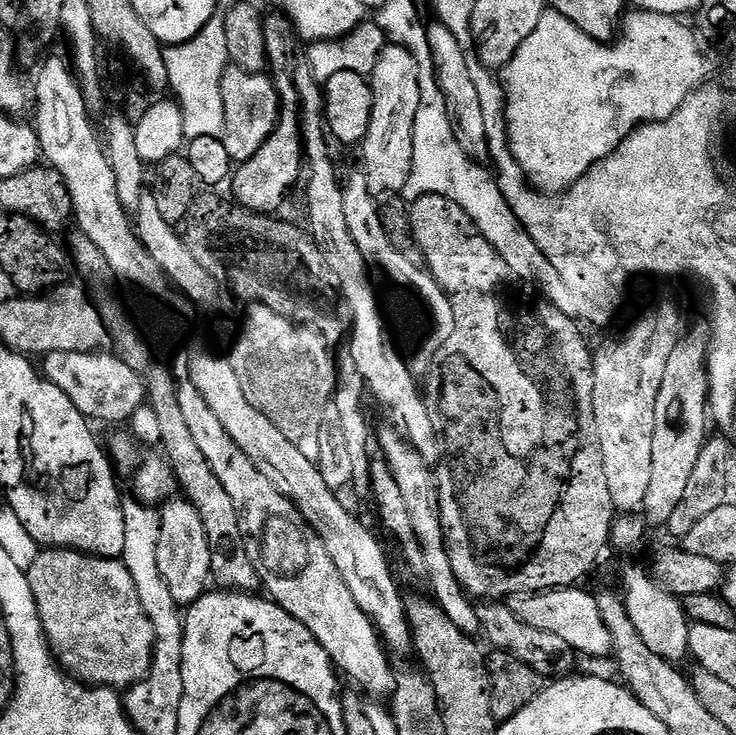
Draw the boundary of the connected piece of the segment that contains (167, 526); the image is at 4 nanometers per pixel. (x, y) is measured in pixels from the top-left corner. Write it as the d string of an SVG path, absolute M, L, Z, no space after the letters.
M173 497L161 507L160 513L158 570L176 604L188 608L207 593L211 581L211 556L206 530L198 510L186 498Z

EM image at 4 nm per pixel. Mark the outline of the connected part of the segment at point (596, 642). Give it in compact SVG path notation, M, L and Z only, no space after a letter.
M573 586L554 588L551 591L537 592L533 595L513 596L510 600L510 607L522 622L562 638L562 641L580 656L582 654L611 657L613 649L610 631L602 620L593 593L583 592L582 589L583 587Z

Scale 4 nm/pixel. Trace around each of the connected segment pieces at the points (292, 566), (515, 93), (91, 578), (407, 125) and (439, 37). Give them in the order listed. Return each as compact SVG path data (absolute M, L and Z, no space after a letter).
M191 382L179 385L177 398L191 436L234 502L246 550L263 591L318 638L333 665L343 675L345 672L361 693L369 692L372 698L391 697L396 688L396 672L388 662L390 656L386 645L372 619L360 609L358 602L354 602L350 586L342 582L342 574L338 574L338 566L334 566L326 542L318 538L314 526L306 522L294 502L290 502L290 498L286 498L286 494L282 494L282 490L278 490L278 486L274 486L274 482L270 482L270 478L266 478L266 474L262 474L256 463L237 446L226 432L226 426L222 426L214 410L210 410L206 398Z
M549 10L542 14L542 22L538 22L538 26L534 26L534 34L530 34L530 38L526 38L526 42L522 42L522 46L518 46L518 54L514 54L514 58L510 58L510 62L502 70L504 121L508 124L508 141L512 143L512 153L518 166L522 166L528 183L536 191L549 194L566 191L570 185L578 182L578 178L582 178L598 162L602 162L602 158L609 156L634 129L640 127L641 124L651 124L657 120L670 118L670 114L674 114L674 110L678 110L682 106L682 102L686 102L686 98L691 92L704 87L706 81L711 77L708 75L712 72L712 64L708 61L707 54L704 53L703 46L705 47L705 45L702 43L701 37L694 31L693 25L684 23L688 22L679 16L632 10L623 17L622 27L619 29L615 41L605 42L595 40L590 34L580 30L574 22L570 22L570 18L558 14L555 10Z
M50 548L40 550L33 565L27 570L30 590L36 599L36 612L40 616L40 627L44 633L47 647L52 649L61 668L75 679L89 686L107 686L117 690L127 690L139 680L143 680L152 669L152 647L154 626L150 626L150 618L142 610L142 598L138 598L138 586L134 586L134 578L130 578L130 570L126 570L123 559L107 560L105 556L93 556L87 552L77 552L75 548Z
M388 44L378 58L378 66L374 66L370 77L372 85L372 113L370 126L366 130L366 138L359 149L364 159L362 171L370 186L370 194L377 198L383 196L399 197L404 191L406 181L410 178L414 166L414 114L418 114L418 62L414 62L414 54L397 44Z
M429 23L428 37L438 86L442 86L442 98L446 98L446 114L450 114L450 126L454 126L454 138L458 138L458 146L466 150L471 160L487 161L486 121L482 115L482 102L478 98L478 89L474 87L474 81L470 75L469 53L464 53L467 52L465 45L458 42L456 35L445 24Z

